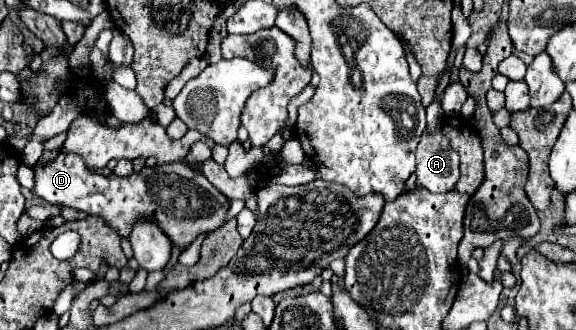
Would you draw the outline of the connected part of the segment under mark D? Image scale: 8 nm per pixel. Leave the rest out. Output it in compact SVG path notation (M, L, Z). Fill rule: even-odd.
M44 150L40 160L34 164L34 188L32 194L46 200L48 204L72 206L86 212L88 216L98 216L108 228L116 230L120 236L128 236L132 224L138 218L150 216L168 234L174 246L186 248L196 240L198 234L220 228L226 222L230 202L220 194L204 174L192 170L186 162L142 168L142 172L128 178L118 178L114 174L100 174L86 168L80 162L80 154L66 150Z

